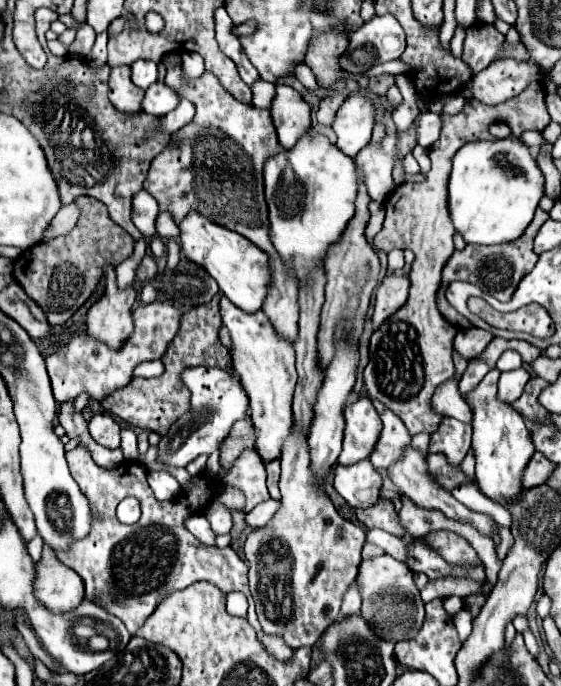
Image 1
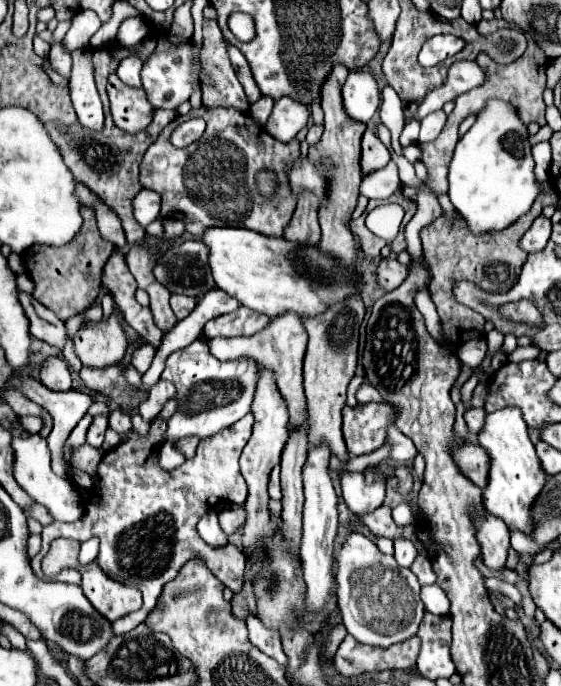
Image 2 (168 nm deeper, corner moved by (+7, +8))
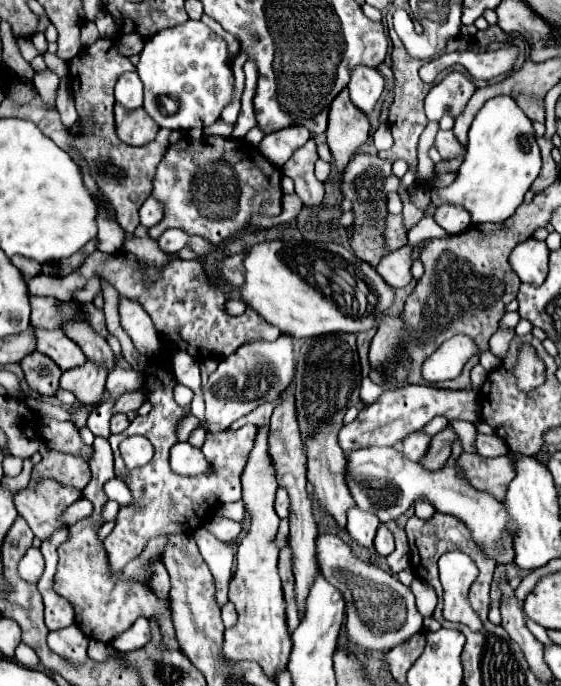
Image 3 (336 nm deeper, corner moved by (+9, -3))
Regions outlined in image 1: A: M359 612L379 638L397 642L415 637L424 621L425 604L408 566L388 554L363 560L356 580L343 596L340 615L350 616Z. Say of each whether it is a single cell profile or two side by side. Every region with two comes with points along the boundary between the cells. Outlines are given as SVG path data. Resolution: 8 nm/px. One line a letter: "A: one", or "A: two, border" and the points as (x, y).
A: two, border (356, 579), (361, 595), (360, 611)

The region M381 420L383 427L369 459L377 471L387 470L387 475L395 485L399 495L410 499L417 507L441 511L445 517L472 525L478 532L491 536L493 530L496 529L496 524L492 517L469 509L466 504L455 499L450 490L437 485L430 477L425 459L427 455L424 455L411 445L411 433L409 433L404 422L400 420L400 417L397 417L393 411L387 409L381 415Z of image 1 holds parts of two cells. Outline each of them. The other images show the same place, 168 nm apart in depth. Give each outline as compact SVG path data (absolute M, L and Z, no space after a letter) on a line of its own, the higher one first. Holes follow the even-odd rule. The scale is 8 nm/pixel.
M387 409L381 415L381 420L383 427L369 456L370 462L379 472L388 470L393 461L402 456L406 446L411 444L411 433L393 411Z
M409 444L403 450L402 456L398 460L393 461L393 465L390 465L390 468L387 470L387 475L395 485L399 495L410 499L417 507L441 511L445 517L472 525L478 532L491 536L493 530L496 529L496 524L492 517L482 512L469 509L466 504L455 499L450 493L450 490L437 485L427 471L426 456Z

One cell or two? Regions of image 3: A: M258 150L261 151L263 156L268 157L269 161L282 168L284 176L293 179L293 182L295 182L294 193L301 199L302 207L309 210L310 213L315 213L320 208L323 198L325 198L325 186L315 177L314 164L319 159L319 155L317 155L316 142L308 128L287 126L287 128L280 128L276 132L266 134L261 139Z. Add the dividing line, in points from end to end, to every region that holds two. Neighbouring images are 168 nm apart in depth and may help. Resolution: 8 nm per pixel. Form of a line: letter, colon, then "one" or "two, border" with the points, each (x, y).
A: two, border (312, 138), (296, 149), (282, 164), (282, 167)

